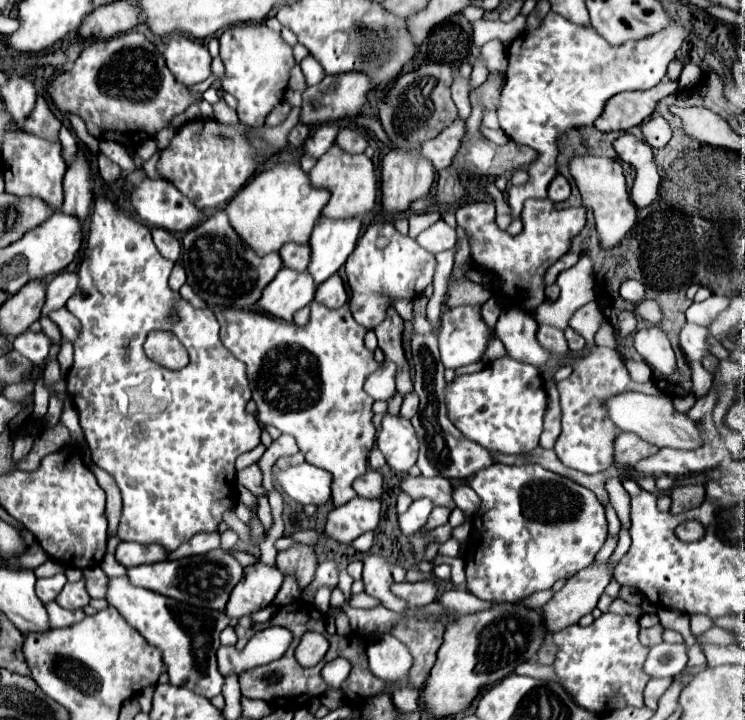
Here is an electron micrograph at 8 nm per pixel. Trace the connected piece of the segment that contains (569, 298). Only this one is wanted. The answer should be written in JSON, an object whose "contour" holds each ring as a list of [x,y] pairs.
{"contour":[[[580,256],[578,264],[558,276],[560,298],[556,301],[545,301],[533,312],[539,324],[548,324],[556,328],[566,328],[572,314],[584,304],[594,300],[594,280],[592,280],[592,260]]]}

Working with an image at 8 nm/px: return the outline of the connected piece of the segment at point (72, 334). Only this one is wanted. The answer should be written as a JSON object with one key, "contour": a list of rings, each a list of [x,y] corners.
{"contour":[[[60,308],[60,310],[52,312],[52,314],[50,314],[50,320],[58,324],[64,340],[74,342],[76,336],[80,334],[80,320],[76,320],[76,316],[72,316],[66,308]]]}

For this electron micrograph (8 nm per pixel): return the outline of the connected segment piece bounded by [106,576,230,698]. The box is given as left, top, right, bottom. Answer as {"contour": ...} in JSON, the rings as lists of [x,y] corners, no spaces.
{"contour":[[[128,576],[110,578],[106,600],[122,614],[122,618],[132,628],[136,628],[152,646],[156,646],[164,654],[170,684],[190,688],[206,698],[214,698],[220,694],[224,676],[216,666],[216,650],[220,646],[220,632],[230,624],[224,612],[196,608],[166,596],[158,596],[152,590],[130,584]]]}

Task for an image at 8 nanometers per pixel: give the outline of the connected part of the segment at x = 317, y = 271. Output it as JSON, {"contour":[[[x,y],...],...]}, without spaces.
{"contour":[[[360,218],[318,220],[308,240],[310,244],[308,274],[312,276],[312,280],[316,280],[316,284],[322,284],[346,264],[346,258],[352,254],[352,248],[360,236],[360,228],[362,228]]]}

